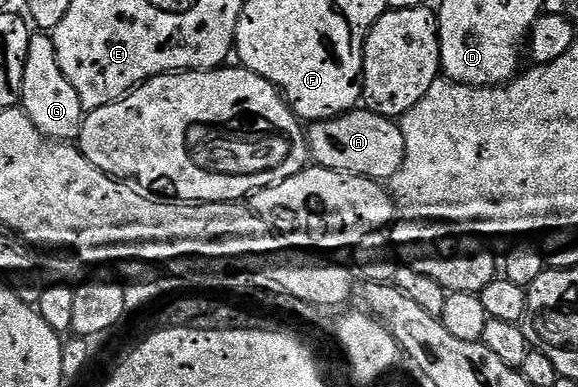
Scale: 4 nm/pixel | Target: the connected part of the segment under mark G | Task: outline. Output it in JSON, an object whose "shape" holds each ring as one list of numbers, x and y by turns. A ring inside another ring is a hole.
{"shape":[[32,35,29,42,29,58,25,62,25,86,21,105,27,117,41,130,41,134,52,142,78,141,83,129,85,115,81,106,81,98,77,98,77,90,65,74,61,74,61,66,57,66,57,50,53,46,50,35]]}

